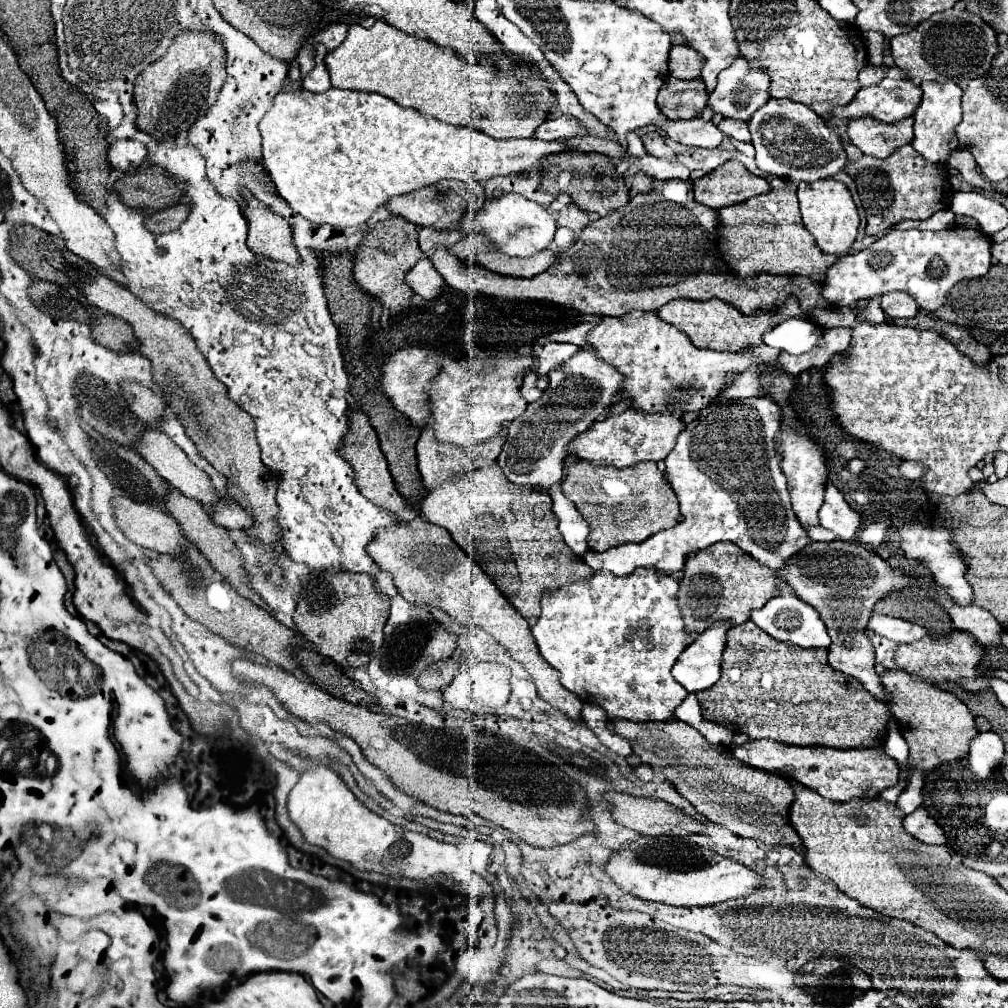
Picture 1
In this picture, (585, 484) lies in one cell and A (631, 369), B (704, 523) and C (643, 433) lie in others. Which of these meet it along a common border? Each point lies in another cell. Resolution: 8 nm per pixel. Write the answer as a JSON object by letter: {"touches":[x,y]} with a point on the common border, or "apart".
{"A":"apart","B":{"touches":[651,534]},"C":{"touches":[613,466]}}

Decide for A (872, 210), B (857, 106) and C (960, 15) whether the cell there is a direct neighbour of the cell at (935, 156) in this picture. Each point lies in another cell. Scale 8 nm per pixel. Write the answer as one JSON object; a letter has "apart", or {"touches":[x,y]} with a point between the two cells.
{"A":{"touches":[926,159]},"B":{"touches":[920,100]},"C":{"touches":[940,81]}}

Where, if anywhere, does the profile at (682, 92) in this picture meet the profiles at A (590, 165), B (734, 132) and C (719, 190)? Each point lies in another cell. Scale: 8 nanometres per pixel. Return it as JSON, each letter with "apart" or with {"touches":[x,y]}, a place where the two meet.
{"A":"apart","B":"apart","C":"apart"}

